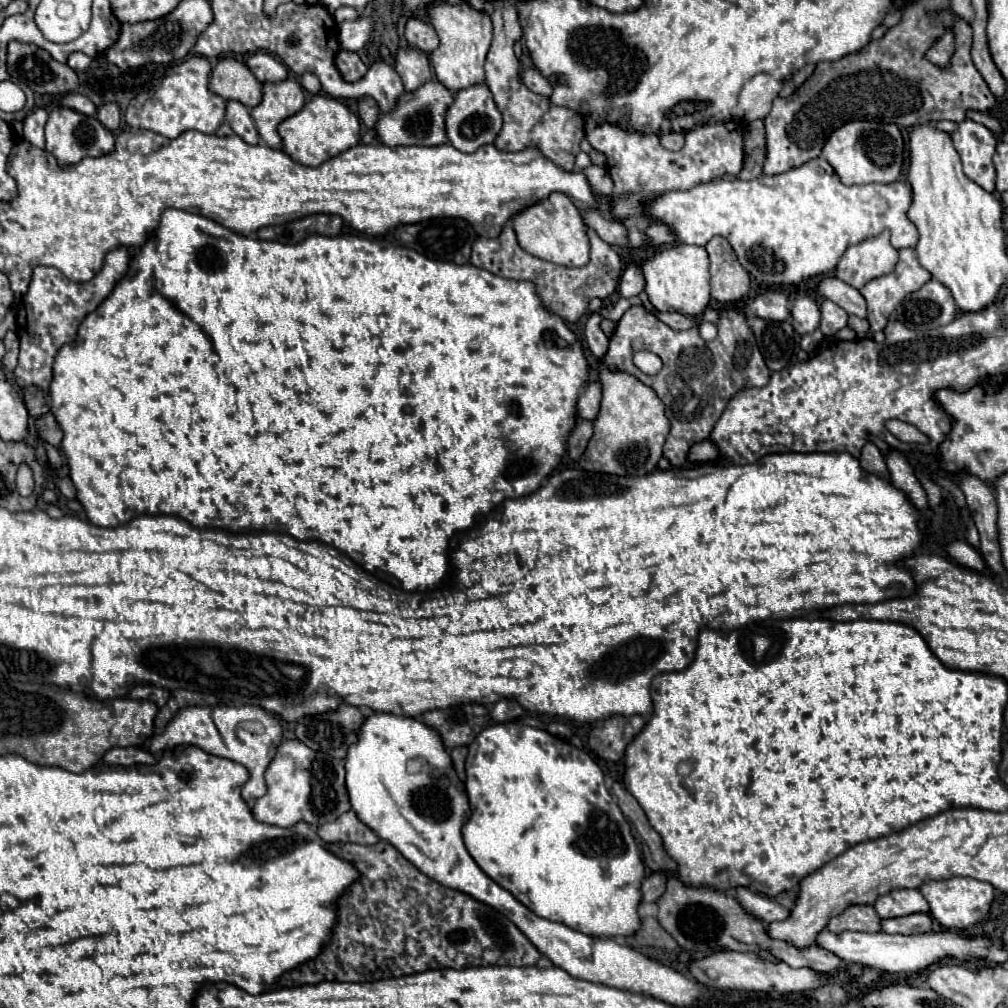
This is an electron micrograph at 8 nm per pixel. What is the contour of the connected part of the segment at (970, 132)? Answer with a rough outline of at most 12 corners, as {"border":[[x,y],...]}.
{"border":[[965,119],[951,135],[965,175],[995,191],[997,139]]}

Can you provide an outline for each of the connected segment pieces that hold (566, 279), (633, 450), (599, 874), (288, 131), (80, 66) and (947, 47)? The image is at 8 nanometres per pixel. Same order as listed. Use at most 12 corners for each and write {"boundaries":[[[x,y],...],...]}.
{"boundaries":[[[513,227],[473,243],[471,263],[531,281],[543,307],[567,323],[607,299],[621,259],[587,229],[591,259],[563,267],[523,251]],[[599,361],[585,471],[647,475],[669,433],[663,401]],[[495,723],[463,841],[543,919],[641,929],[645,863],[583,749]],[[319,93],[277,127],[295,163],[317,167],[359,141],[361,123]],[[81,51],[69,55],[69,67],[75,71],[85,71],[91,57]],[[951,31],[933,43],[925,57],[935,67],[947,67],[955,51]]]}

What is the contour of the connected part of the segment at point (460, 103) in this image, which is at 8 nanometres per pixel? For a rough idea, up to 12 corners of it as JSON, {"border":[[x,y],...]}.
{"border":[[485,83],[457,93],[447,111],[449,143],[471,153],[503,127]]}

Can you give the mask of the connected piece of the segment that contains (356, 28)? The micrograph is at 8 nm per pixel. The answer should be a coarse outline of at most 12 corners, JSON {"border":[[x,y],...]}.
{"border":[[371,21],[339,23],[339,43],[361,51],[371,39]]}

